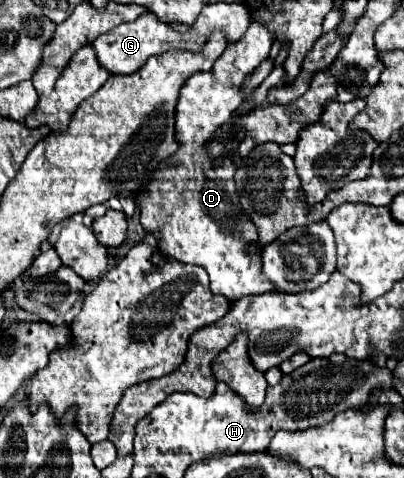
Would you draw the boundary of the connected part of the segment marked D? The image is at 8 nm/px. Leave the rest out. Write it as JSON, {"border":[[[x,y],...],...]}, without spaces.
{"border":[[[251,21],[245,37],[233,45],[227,45],[225,53],[215,61],[211,71],[195,73],[189,77],[189,81],[181,87],[175,113],[179,149],[157,169],[157,173],[153,173],[153,177],[149,177],[149,181],[135,195],[143,229],[147,233],[155,233],[157,229],[159,233],[159,251],[169,253],[181,263],[207,269],[211,293],[223,295],[231,303],[245,295],[261,295],[277,289],[261,273],[257,227],[241,209],[237,189],[233,185],[237,165],[233,161],[215,165],[205,145],[243,103],[241,85],[245,77],[249,77],[261,65],[261,61],[269,57],[271,45],[273,33],[269,33],[261,21]]]}

